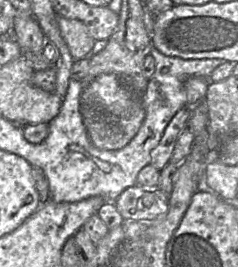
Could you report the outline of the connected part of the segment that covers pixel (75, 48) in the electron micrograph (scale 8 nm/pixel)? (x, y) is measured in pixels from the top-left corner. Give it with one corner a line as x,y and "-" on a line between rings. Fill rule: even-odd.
62,16
58,17
58,24
72,58
89,58
96,40
89,34
86,25
78,19

